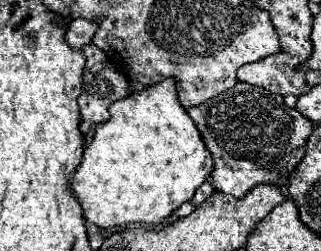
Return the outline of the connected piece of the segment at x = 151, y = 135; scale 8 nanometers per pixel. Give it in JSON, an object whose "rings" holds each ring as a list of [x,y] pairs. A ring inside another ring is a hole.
{"rings":[[[164,79],[158,85],[146,87],[140,93],[128,95],[122,101],[110,105],[110,119],[98,125],[92,145],[84,151],[84,159],[70,181],[74,195],[78,197],[84,219],[96,227],[124,227],[124,225],[158,225],[184,201],[190,201],[194,191],[214,171],[214,161],[206,143],[196,129],[196,123],[178,101],[176,81]]]}

